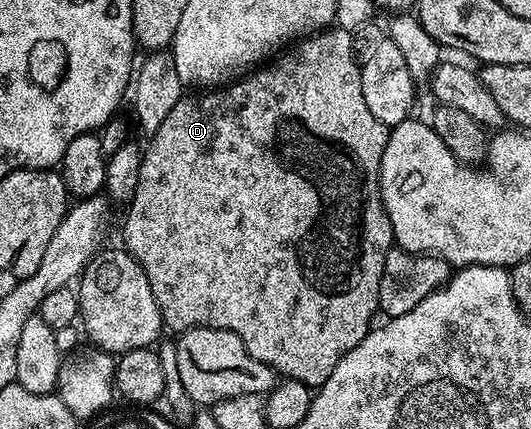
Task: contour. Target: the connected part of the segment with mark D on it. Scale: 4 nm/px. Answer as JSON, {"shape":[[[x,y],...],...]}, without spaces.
{"shape":[[[328,27],[300,39],[287,50],[292,52],[284,51],[275,58],[280,60],[272,59],[263,66],[268,68],[260,67],[255,70],[260,72],[252,71],[247,74],[252,76],[239,78],[244,80],[236,79],[218,90],[191,94],[195,96],[184,95],[146,145],[137,190],[126,205],[127,221],[123,224],[122,243],[127,253],[139,263],[141,270],[145,270],[145,278],[149,278],[153,298],[157,298],[163,323],[168,329],[220,328],[236,332],[245,350],[249,350],[257,362],[265,362],[265,366],[272,368],[280,377],[305,382],[312,390],[325,383],[343,355],[353,350],[357,342],[361,342],[361,338],[371,331],[371,319],[379,312],[379,287],[385,258],[393,247],[391,223],[379,193],[381,154],[385,154],[389,130],[377,122],[369,106],[365,106],[365,94],[361,94],[361,64],[358,59],[355,61],[351,36],[348,29]]]}

